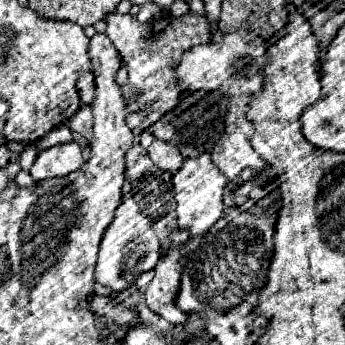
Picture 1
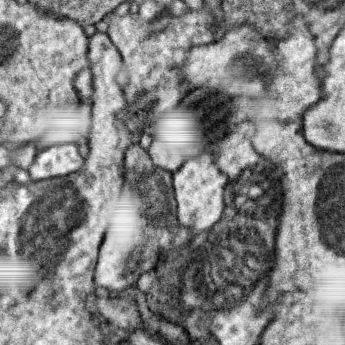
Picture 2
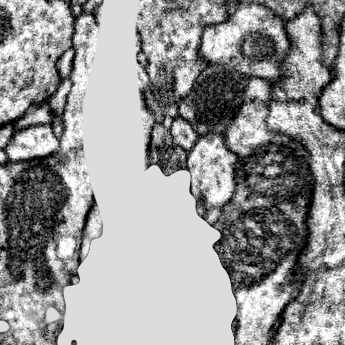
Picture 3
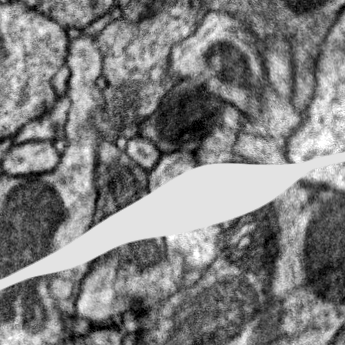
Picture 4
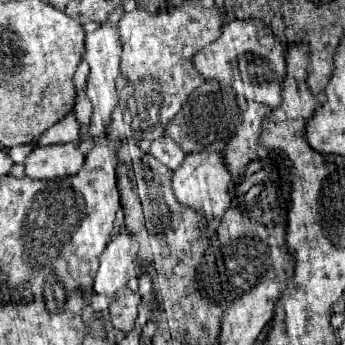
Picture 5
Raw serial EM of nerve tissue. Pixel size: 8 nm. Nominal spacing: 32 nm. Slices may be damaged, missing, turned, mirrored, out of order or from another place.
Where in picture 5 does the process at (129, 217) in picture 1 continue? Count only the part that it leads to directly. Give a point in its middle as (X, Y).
(120, 262)

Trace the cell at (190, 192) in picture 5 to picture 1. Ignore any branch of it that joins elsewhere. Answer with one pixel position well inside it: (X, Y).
(199, 186)

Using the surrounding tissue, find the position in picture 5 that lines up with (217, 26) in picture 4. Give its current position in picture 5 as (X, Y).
(241, 36)

